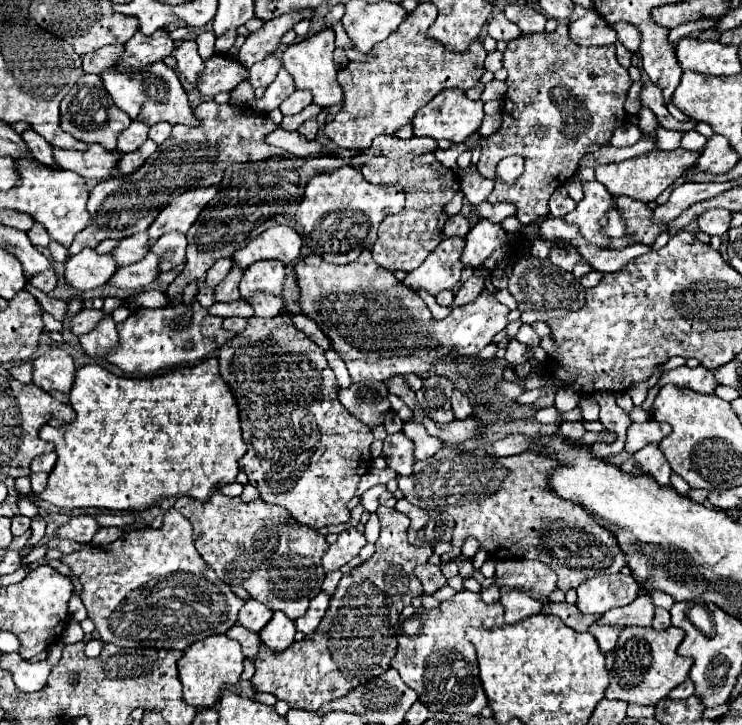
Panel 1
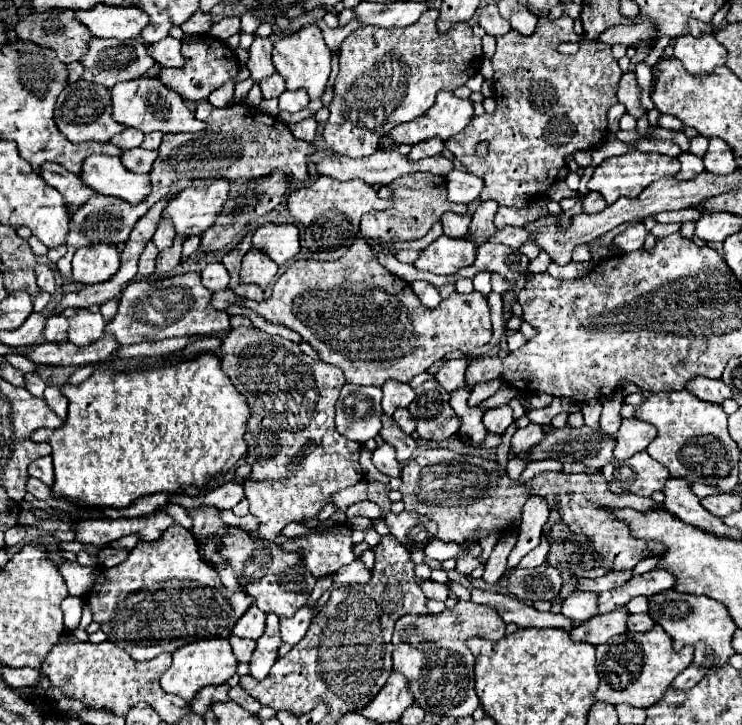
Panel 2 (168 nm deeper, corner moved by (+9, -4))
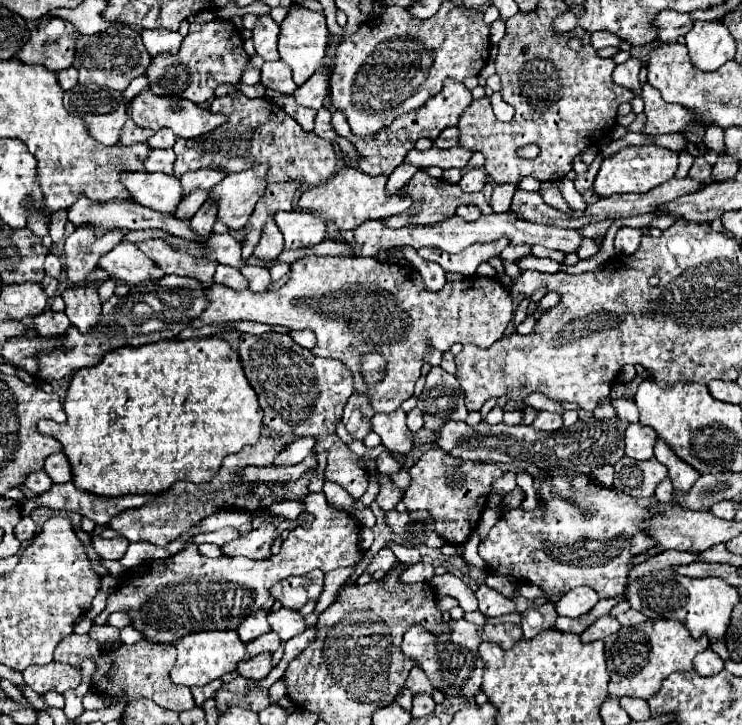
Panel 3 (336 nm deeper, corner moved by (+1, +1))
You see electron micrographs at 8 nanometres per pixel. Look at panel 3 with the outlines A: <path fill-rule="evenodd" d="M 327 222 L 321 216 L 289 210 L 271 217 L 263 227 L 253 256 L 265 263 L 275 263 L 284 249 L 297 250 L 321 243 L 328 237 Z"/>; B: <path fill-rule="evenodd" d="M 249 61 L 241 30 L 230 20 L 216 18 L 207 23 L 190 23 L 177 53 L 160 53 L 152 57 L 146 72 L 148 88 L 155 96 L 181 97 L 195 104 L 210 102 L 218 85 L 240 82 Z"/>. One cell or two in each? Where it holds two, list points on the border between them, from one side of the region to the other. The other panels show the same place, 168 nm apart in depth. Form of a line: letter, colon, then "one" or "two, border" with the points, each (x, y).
A: two, border (274, 217), (276, 226), (283, 237), (284, 248)
B: one

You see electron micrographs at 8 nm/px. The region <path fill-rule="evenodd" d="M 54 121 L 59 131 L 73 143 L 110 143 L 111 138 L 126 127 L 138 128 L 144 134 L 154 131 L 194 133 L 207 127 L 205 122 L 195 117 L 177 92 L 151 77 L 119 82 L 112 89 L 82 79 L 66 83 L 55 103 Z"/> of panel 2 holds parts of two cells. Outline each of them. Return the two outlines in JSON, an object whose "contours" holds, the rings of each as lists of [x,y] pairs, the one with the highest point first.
{"contours":[[[[137,78],[117,83],[110,89],[112,118],[126,127],[138,128],[144,134],[159,131],[164,134],[194,133],[205,130],[207,124],[195,117],[183,98],[157,81],[157,78]]],[[[82,79],[66,83],[55,103],[54,121],[59,131],[73,143],[89,141],[110,143],[113,136],[120,134],[126,128],[112,118],[110,89]]]]}

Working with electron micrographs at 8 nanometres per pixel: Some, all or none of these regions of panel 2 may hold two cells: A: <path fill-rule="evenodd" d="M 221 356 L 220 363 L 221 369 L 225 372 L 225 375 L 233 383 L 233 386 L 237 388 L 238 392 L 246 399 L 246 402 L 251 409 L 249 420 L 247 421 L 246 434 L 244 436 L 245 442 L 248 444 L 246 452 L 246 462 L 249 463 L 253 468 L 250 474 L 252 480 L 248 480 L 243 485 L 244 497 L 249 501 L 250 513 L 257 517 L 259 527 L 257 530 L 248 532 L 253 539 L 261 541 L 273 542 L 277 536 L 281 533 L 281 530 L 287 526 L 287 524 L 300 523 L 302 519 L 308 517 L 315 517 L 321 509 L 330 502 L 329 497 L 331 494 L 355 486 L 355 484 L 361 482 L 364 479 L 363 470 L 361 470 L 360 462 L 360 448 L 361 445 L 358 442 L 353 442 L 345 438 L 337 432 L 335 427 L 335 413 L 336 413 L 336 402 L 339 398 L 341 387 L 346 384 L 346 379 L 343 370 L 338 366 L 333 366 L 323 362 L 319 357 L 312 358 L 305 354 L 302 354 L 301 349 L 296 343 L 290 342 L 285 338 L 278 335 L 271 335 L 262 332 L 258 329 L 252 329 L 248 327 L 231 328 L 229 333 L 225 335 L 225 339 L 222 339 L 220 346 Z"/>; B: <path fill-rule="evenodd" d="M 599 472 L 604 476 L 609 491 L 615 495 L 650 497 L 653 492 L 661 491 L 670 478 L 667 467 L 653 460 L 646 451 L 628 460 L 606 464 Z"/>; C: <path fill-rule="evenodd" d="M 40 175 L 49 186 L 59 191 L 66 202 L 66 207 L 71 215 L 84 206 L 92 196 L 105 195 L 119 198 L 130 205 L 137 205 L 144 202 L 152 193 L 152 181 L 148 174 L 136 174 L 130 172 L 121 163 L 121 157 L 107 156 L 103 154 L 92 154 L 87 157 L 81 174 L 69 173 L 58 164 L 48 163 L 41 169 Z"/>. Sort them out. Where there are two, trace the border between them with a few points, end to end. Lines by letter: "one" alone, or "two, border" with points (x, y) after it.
A: one
B: one
C: two, border (77, 177), (87, 184), (97, 194)

